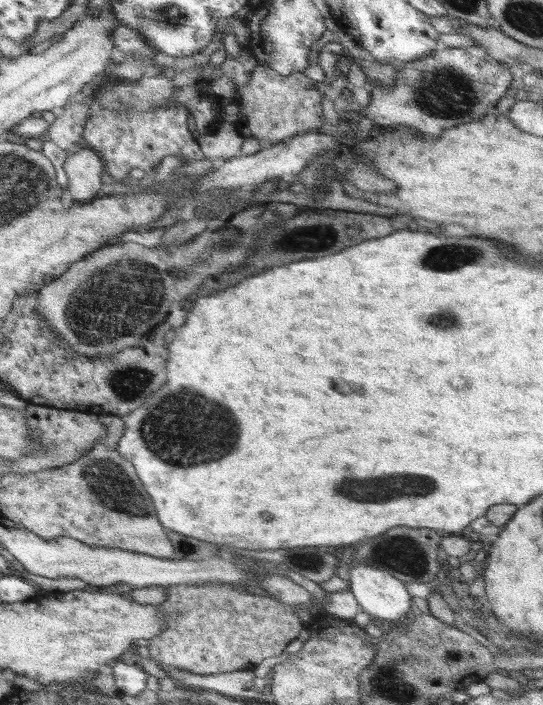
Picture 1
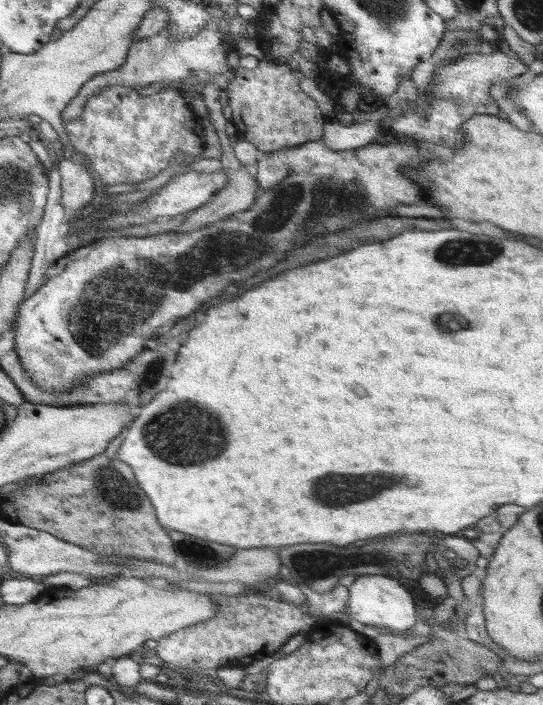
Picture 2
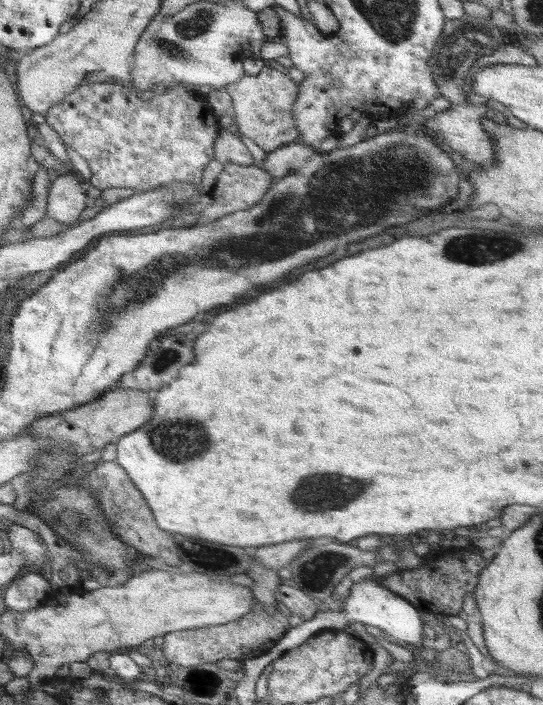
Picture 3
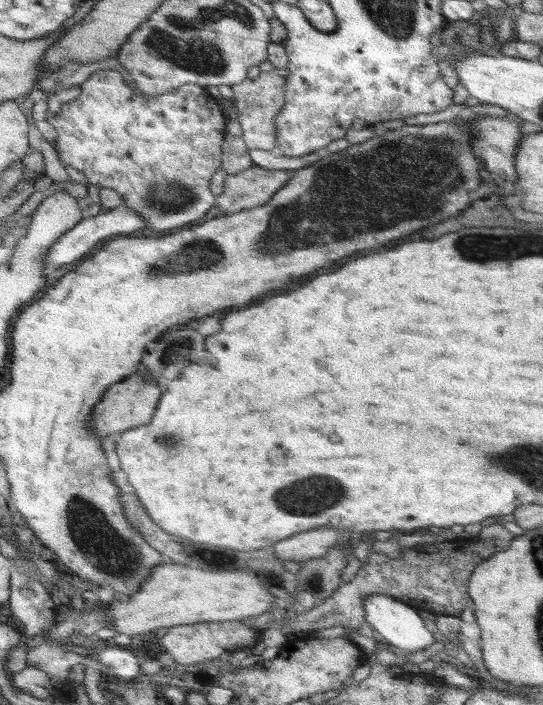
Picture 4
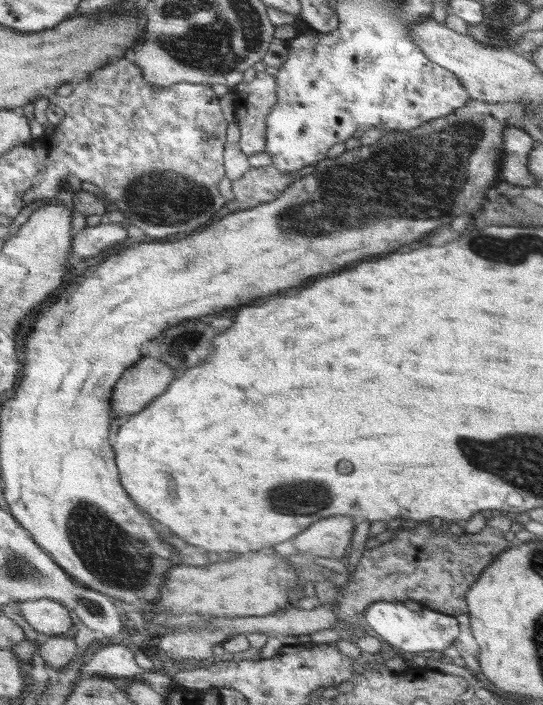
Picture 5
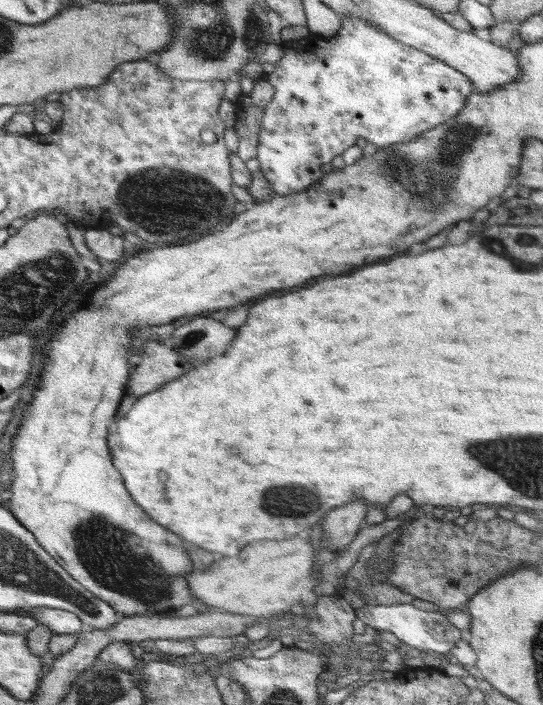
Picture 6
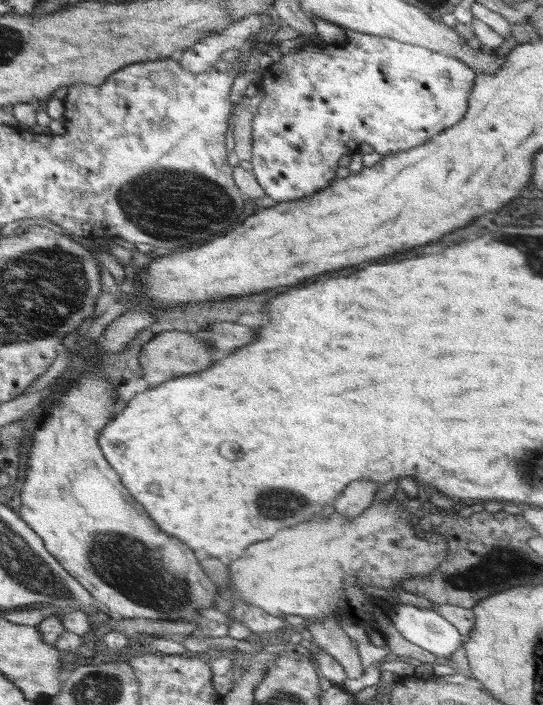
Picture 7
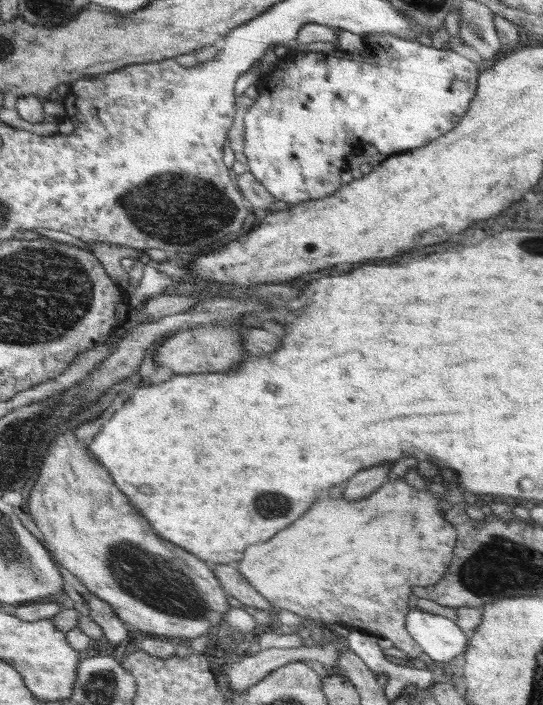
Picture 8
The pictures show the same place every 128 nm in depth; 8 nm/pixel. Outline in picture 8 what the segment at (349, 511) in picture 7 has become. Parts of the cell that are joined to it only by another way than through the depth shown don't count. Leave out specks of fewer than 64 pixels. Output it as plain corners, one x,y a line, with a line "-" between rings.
382,464
376,468
368,468
362,470
347,480
346,487
342,492
342,498
346,500
362,500
370,496
374,490
378,490
384,480
388,480
388,472
390,472
392,464

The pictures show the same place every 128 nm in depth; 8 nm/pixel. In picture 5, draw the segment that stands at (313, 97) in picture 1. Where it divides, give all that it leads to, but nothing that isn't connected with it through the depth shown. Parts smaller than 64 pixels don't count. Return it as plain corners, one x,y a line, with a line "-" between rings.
258,71
250,82
242,81
231,87
235,121
241,130
238,143
246,156
266,148
266,119
277,101
276,87
275,77
266,71

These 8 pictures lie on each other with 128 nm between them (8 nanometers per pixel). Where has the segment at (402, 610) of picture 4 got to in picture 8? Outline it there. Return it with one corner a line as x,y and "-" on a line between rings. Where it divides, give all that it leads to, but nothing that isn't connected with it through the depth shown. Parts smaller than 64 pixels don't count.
412,606
405,618
406,632
433,661
451,661
467,649
468,638
455,621

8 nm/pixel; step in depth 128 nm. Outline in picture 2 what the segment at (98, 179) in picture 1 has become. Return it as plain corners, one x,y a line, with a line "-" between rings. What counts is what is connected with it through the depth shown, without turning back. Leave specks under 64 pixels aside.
61,158
57,168
61,174
62,198
60,202
63,207
70,207
76,211
84,206
87,206
95,196
94,179
90,166
78,164
76,160

